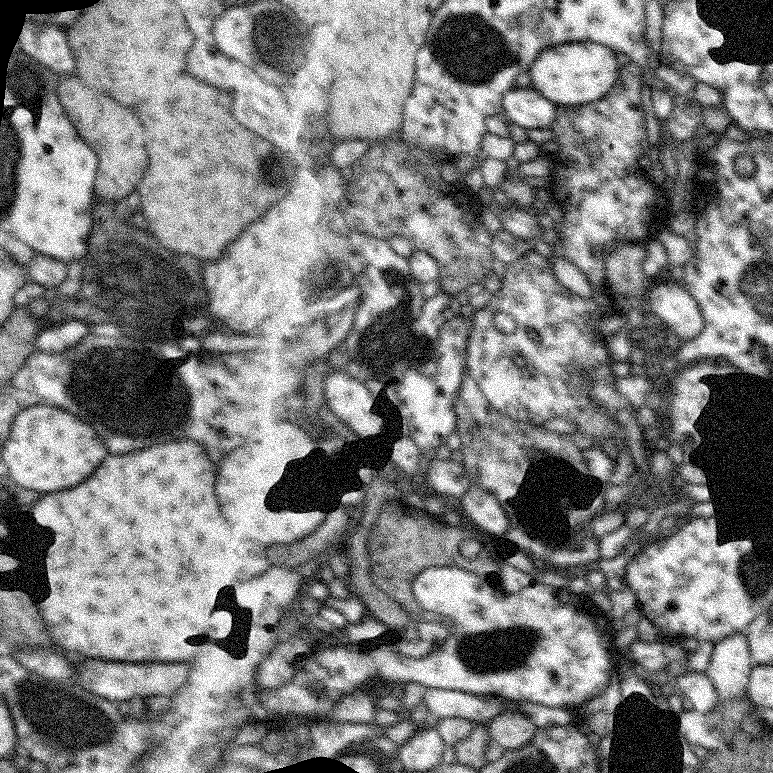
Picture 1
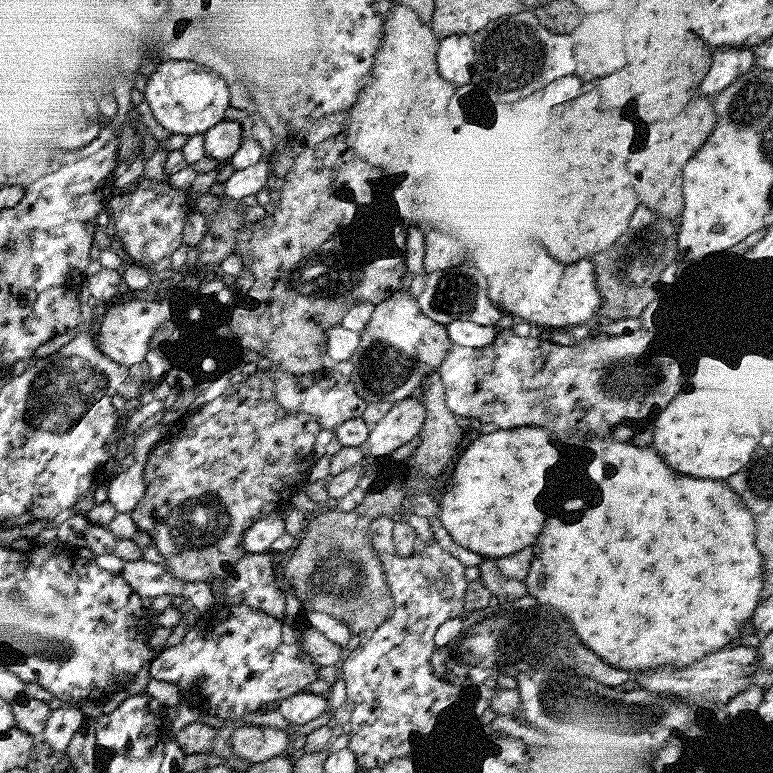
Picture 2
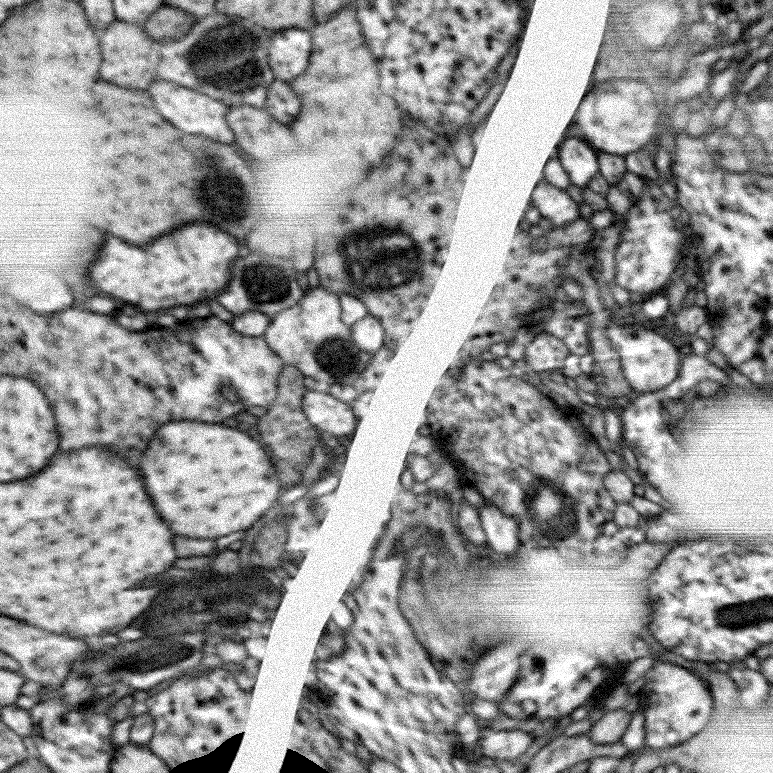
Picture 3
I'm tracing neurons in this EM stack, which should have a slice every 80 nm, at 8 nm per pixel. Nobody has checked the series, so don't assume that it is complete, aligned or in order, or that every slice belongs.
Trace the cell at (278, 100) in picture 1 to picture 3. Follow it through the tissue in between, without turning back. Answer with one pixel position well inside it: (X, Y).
(194, 111)

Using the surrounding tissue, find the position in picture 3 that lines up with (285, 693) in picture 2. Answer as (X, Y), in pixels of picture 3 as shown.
(526, 723)

